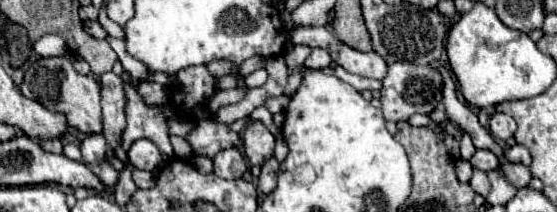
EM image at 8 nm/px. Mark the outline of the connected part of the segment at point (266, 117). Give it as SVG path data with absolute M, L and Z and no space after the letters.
M260 106L249 115L251 120L260 120L265 124L265 126L269 129L269 131L276 136L279 133L279 128L273 122L273 115L269 112L269 110Z

